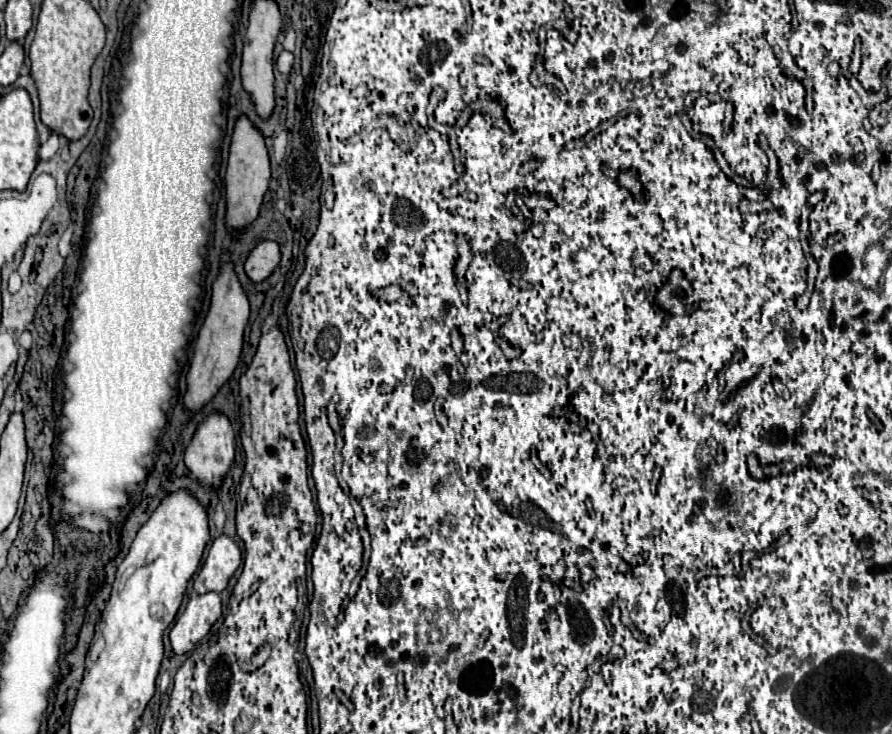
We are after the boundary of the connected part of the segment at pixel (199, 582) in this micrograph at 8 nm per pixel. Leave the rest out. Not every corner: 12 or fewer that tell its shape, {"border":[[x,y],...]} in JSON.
{"border":[[221,534],[195,578],[195,590],[221,592],[241,564],[233,538]]}

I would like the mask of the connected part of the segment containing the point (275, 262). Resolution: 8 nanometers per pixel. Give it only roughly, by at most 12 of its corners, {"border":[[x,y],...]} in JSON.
{"border":[[265,240],[251,250],[245,272],[259,284],[279,266],[277,242]]}

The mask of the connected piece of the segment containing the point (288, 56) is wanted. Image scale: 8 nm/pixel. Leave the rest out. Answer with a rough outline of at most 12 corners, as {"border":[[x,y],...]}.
{"border":[[287,50],[277,58],[277,70],[283,76],[291,72],[293,54]]}

